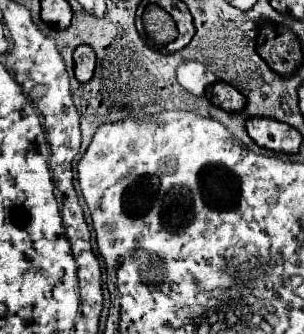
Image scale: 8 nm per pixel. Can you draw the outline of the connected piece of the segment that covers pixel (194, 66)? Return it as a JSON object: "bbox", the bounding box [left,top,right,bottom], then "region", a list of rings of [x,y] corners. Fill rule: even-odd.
{"bbox":[177,60,217,96],"region":[[[185,60],[181,62],[181,66],[177,68],[177,80],[179,84],[189,90],[191,94],[195,96],[203,96],[205,94],[205,88],[211,86],[217,78],[215,74],[203,66],[201,62],[195,62],[195,60]]]}

